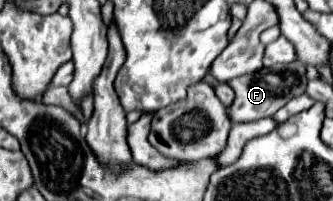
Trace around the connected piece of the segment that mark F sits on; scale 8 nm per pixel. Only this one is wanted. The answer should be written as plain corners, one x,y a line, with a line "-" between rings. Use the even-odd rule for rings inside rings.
292,62
290,66
272,66
272,68
262,68
252,74
238,76
230,80
228,84
232,86
236,98
228,108
228,116
234,124
240,122
256,122
260,118
274,116
290,98
300,96
306,90
306,70
302,62

